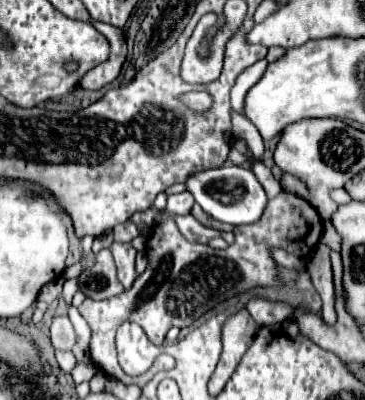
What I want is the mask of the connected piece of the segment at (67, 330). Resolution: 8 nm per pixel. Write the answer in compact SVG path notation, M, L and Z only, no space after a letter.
M67 316L53 318L51 322L51 342L55 350L73 350L77 344L77 334Z

